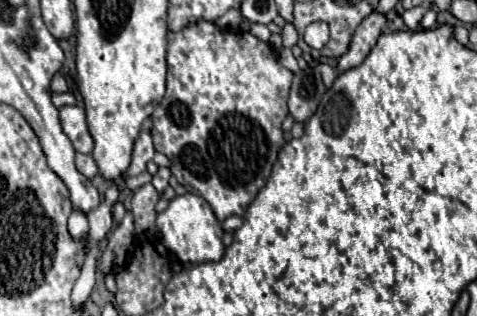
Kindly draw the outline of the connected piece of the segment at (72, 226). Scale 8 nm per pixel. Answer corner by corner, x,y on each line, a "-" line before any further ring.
75,209
75,211
71,213
71,217
69,217
69,233
79,239
79,237
83,237
87,231
89,231
89,225
87,225
85,213

